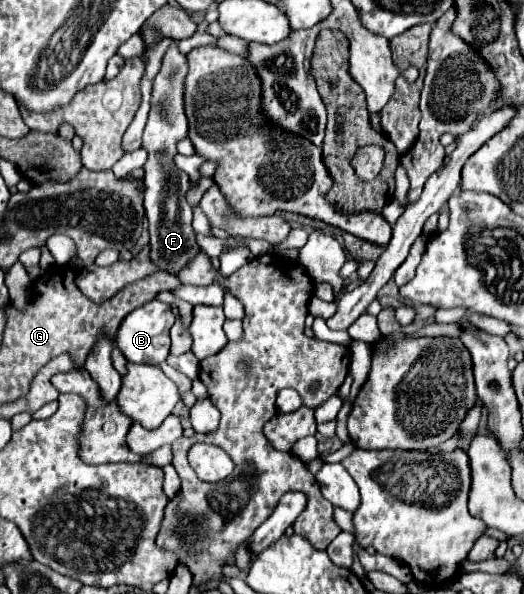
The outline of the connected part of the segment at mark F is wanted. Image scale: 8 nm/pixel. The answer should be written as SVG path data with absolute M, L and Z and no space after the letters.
M176 41L164 55L162 69L154 79L152 91L152 109L144 129L142 147L148 151L148 161L144 165L144 209L150 229L150 259L160 271L168 271L178 277L178 273L188 267L188 263L202 253L200 245L194 239L192 229L192 209L186 203L186 187L190 177L184 171L178 171L172 163L176 155L176 143L186 137L188 123L182 107L182 79L186 77L186 57L178 51Z

